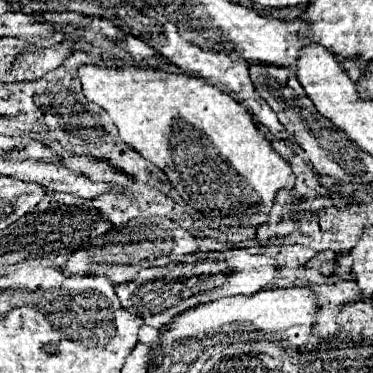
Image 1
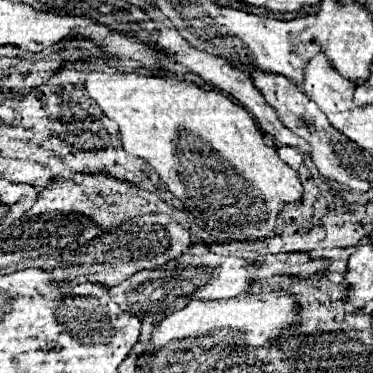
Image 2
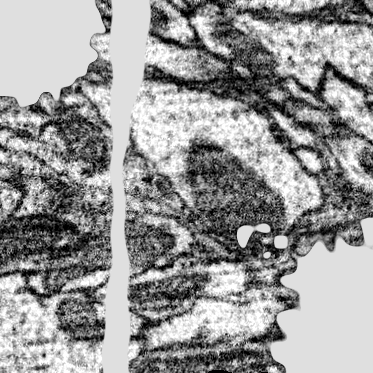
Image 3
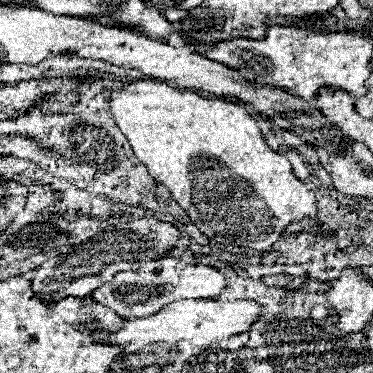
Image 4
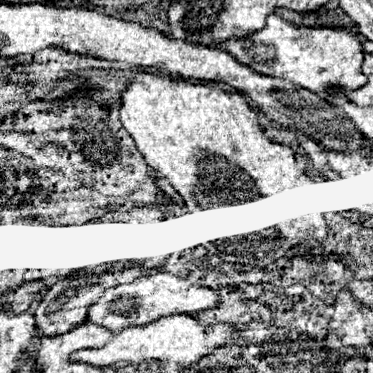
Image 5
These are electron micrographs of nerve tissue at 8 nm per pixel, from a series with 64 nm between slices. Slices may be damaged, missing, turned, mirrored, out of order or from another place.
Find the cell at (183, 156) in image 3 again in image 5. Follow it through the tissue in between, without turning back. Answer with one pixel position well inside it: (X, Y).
(208, 146)

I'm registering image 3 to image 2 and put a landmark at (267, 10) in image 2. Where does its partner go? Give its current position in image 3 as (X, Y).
(277, 10)

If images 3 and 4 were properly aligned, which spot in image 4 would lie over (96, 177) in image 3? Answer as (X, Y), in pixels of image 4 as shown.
(102, 177)

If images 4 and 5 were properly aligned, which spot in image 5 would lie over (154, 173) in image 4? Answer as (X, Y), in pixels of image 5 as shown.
(151, 161)

